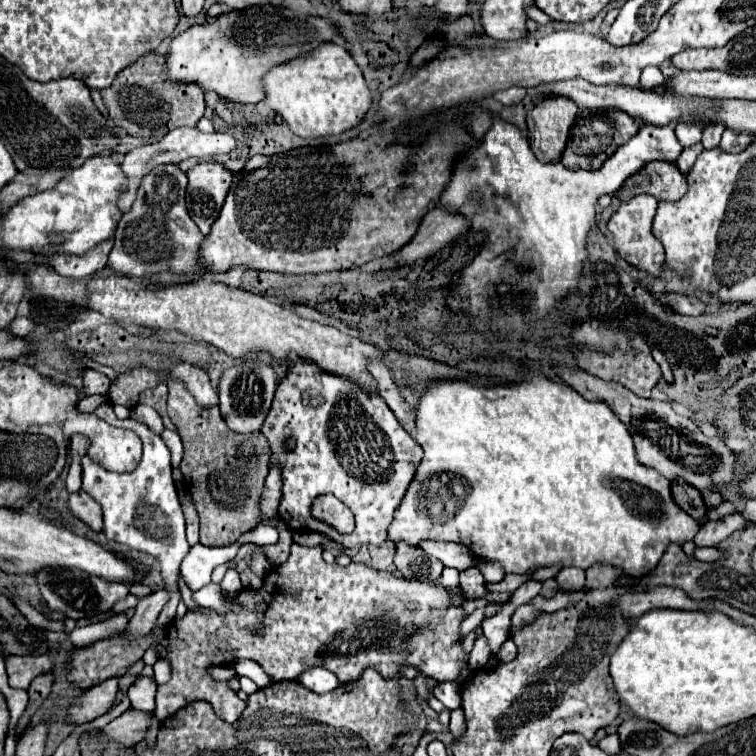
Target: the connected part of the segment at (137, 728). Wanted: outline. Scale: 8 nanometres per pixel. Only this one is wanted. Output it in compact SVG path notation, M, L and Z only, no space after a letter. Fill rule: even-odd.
M130 708L122 716L108 722L100 730L100 736L104 740L112 740L112 742L118 742L124 746L134 746L144 738L148 720L150 720L150 712L140 712L140 710Z

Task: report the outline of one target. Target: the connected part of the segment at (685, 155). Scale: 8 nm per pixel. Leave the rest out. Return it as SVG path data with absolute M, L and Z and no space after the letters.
M696 144L696 146L690 146L690 148L684 148L682 150L682 154L678 156L678 160L676 160L676 164L678 164L678 168L680 168L680 172L688 172L690 168L692 168L692 164L696 162L696 156L702 152L702 144Z

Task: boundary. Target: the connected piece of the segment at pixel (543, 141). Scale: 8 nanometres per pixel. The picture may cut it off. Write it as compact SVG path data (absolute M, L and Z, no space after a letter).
M562 96L544 98L532 108L528 122L532 122L534 136L540 136L540 148L536 152L540 162L560 160L576 114L578 106Z

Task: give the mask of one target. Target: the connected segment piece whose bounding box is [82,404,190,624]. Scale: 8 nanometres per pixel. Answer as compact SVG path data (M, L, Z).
M102 404L100 408L96 408L96 416L112 426L120 426L136 432L138 438L144 442L144 454L138 468L130 474L108 472L102 466L92 464L88 458L82 458L82 490L102 506L102 516L104 516L102 532L106 534L108 540L148 552L158 560L160 572L164 578L164 588L170 594L170 600L166 602L166 606L158 616L158 624L168 624L174 620L174 614L180 602L180 590L178 590L180 564L190 550L184 534L184 516L182 516L180 500L172 482L170 450L166 448L164 440L158 434L154 434L146 424L134 418L118 420L116 414L112 412L112 404Z

